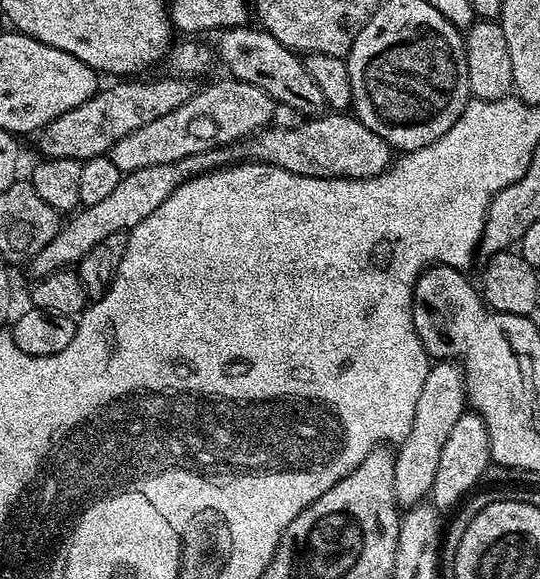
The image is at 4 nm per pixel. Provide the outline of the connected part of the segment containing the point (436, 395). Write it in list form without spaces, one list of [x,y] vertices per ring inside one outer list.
[[[451,362],[432,363],[429,374],[425,374],[425,386],[421,386],[421,398],[417,398],[413,426],[409,426],[409,434],[394,453],[393,490],[396,504],[414,506],[430,493],[433,478],[437,478],[441,446],[445,446],[457,418],[461,418],[464,411],[465,389],[460,369]]]

